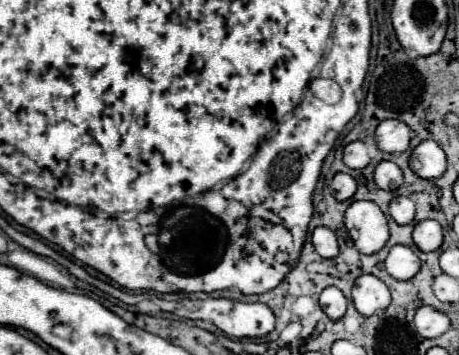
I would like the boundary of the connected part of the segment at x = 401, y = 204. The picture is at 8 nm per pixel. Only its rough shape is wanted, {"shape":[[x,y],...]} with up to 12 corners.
{"shape":[[394,196],[390,216],[398,224],[414,220],[414,202]]}

